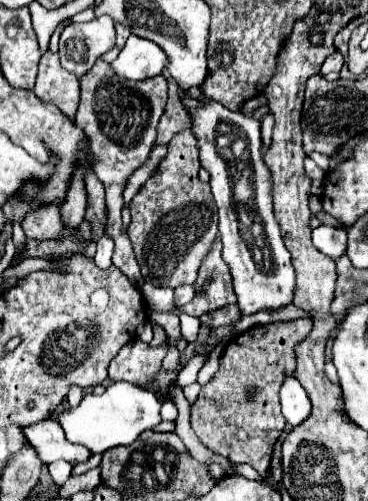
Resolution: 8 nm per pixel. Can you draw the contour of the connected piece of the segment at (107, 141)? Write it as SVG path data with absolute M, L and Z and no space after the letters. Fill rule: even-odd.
M98 59L96 65L84 75L80 77L80 107L76 113L76 127L84 129L88 143L90 143L90 151L92 151L92 167L98 175L98 179L104 183L106 187L106 207L108 207L108 223L106 223L106 233L114 239L116 247L114 247L114 265L140 289L144 279L140 275L140 267L138 261L134 257L130 239L126 237L126 233L122 233L122 219L120 219L120 211L122 211L122 191L126 187L126 181L130 179L130 175L142 167L148 161L150 149L156 141L156 125L160 115L164 113L164 105L166 105L166 79L162 75L150 79L150 81L126 81L116 77L116 73L112 71L112 67Z

